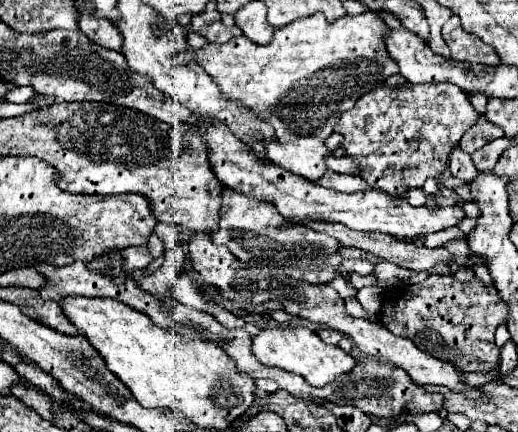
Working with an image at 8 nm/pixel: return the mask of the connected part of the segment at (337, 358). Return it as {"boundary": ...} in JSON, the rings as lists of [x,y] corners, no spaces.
{"boundary":[[[305,325],[285,329],[263,329],[259,335],[253,337],[253,353],[259,363],[297,373],[307,379],[307,383],[311,383],[313,387],[325,387],[327,383],[331,383],[331,379],[337,379],[339,375],[345,375],[355,367],[355,359],[349,353],[345,353],[339,345],[323,343],[317,333]]]}

